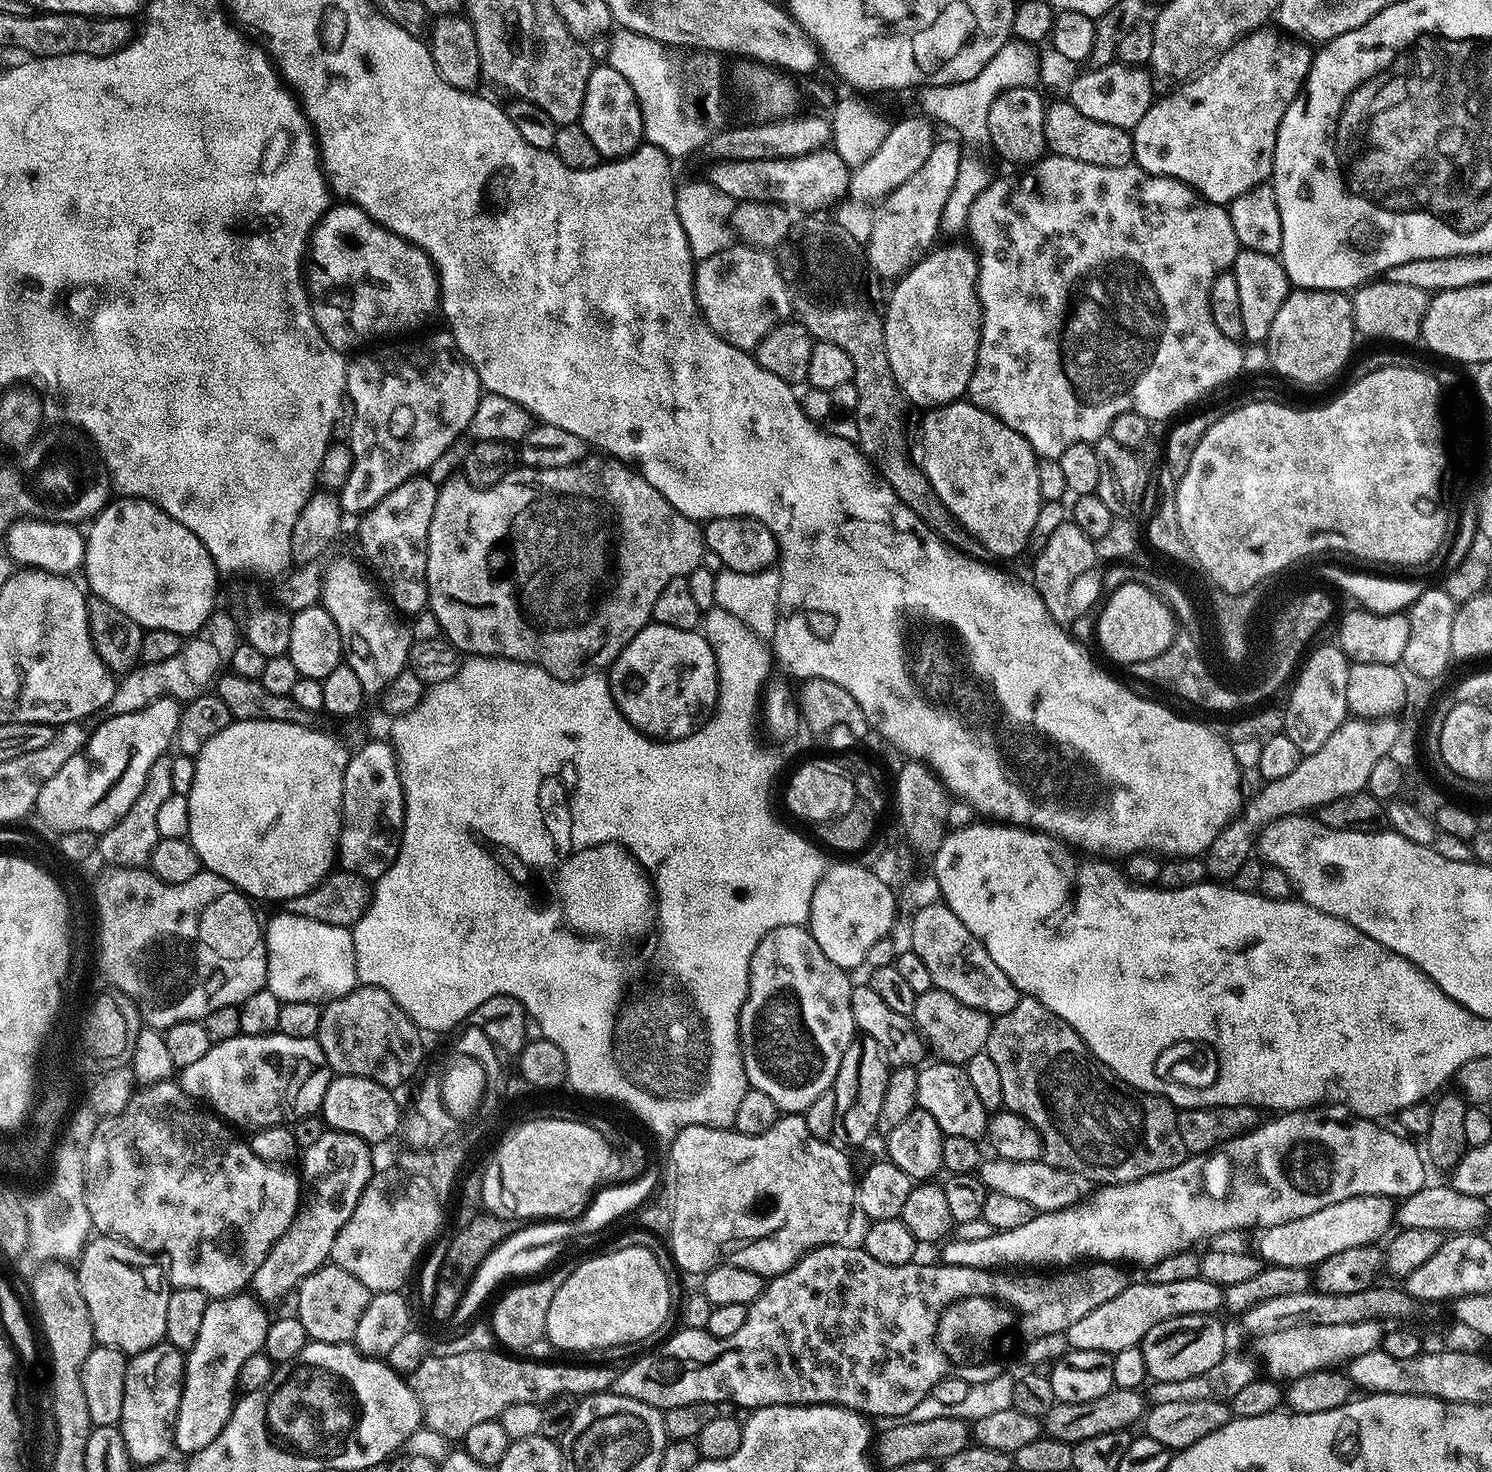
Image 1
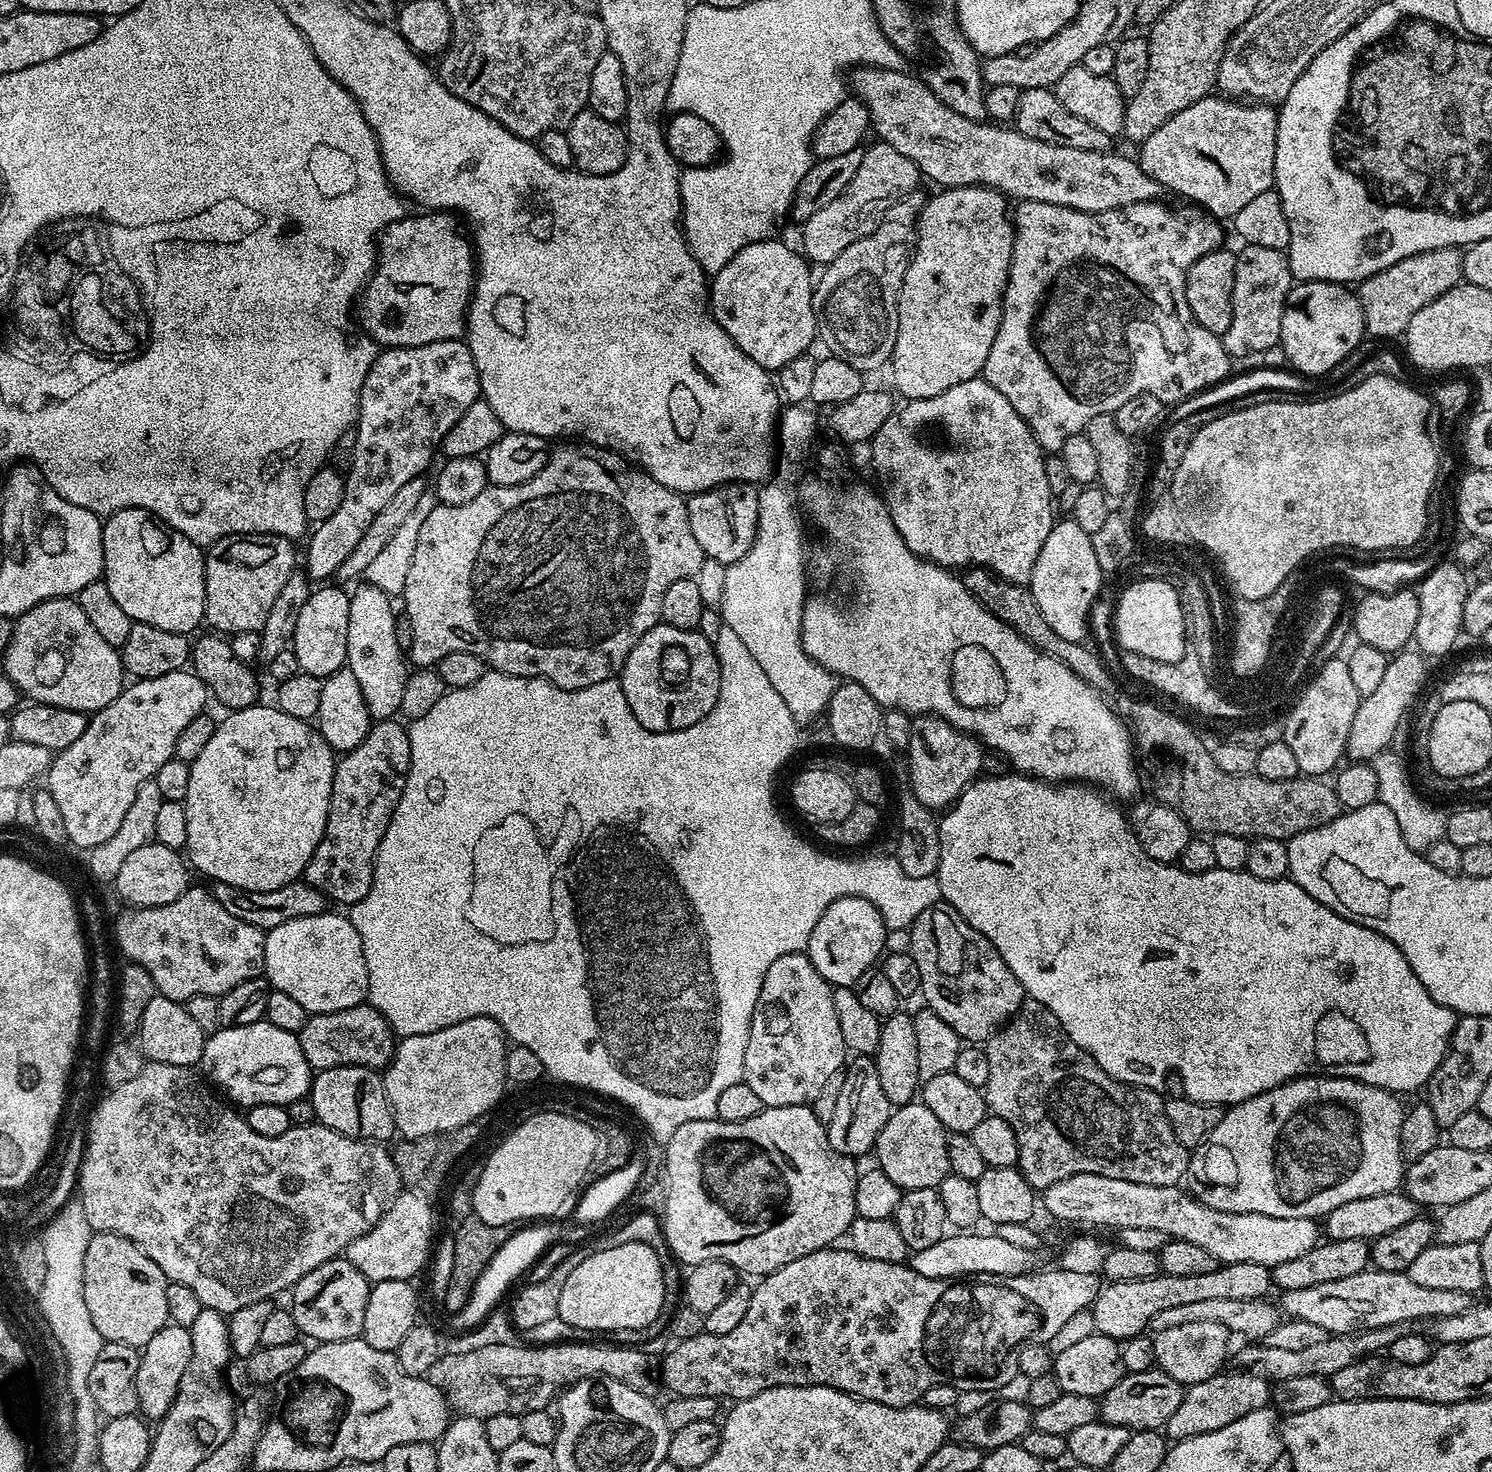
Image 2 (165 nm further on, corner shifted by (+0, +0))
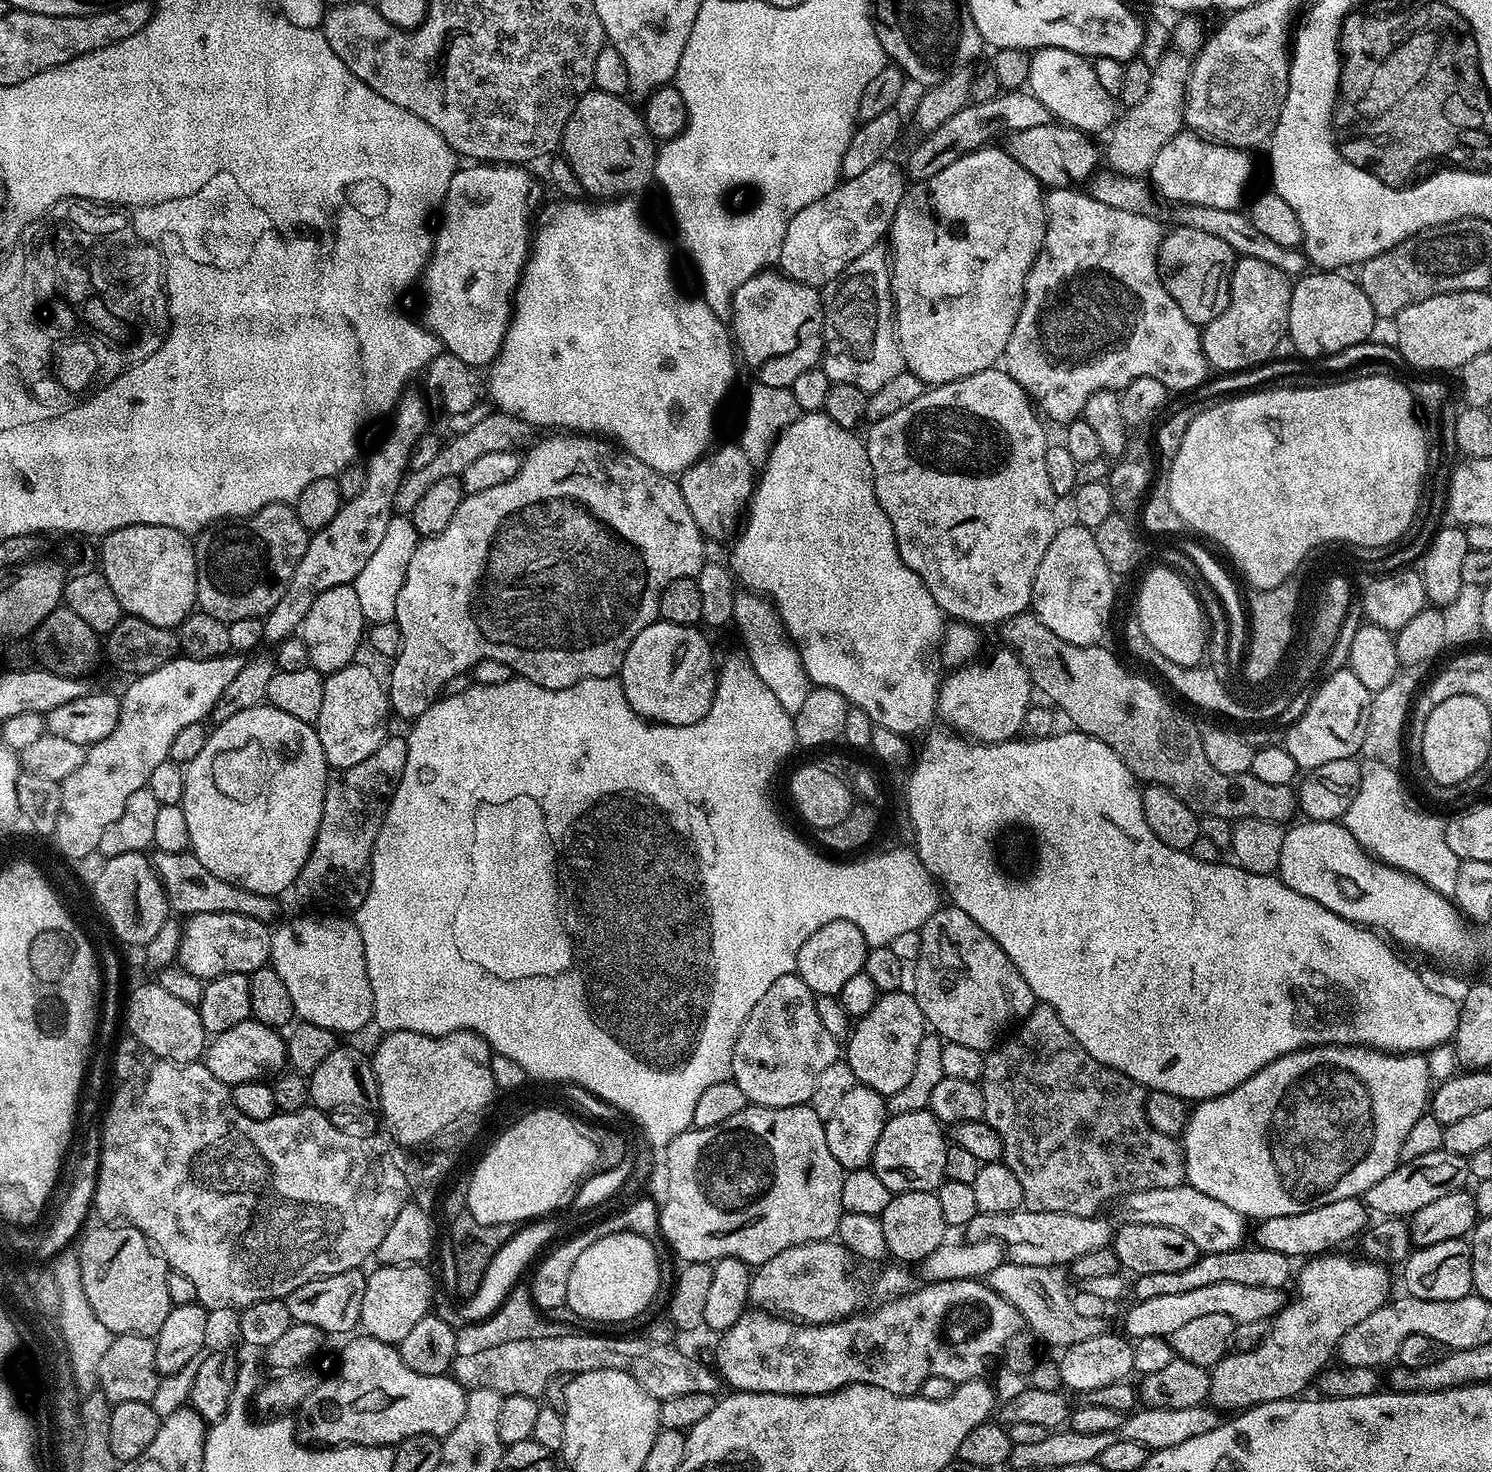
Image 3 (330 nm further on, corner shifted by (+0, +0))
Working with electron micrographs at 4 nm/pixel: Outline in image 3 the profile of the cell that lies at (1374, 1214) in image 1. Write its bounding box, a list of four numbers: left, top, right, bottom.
[1118,1182,1245,1254]

